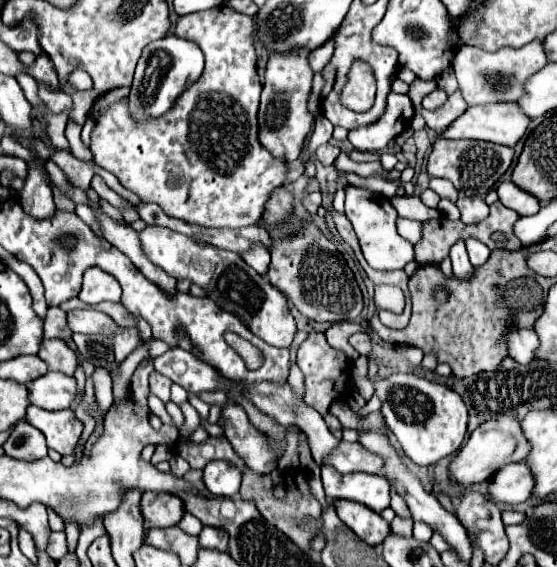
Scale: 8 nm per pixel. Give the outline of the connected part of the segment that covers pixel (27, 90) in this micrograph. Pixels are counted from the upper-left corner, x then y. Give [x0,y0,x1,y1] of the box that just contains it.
[17,75,41,111]

